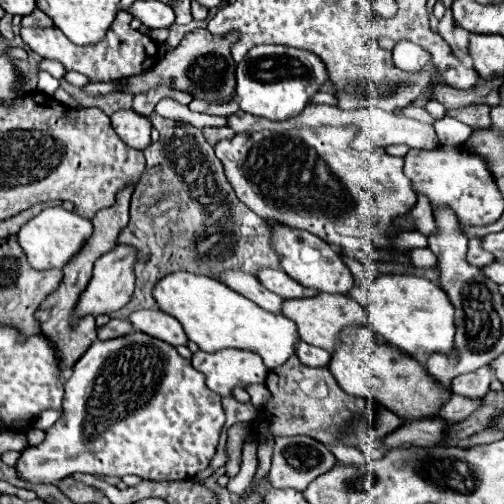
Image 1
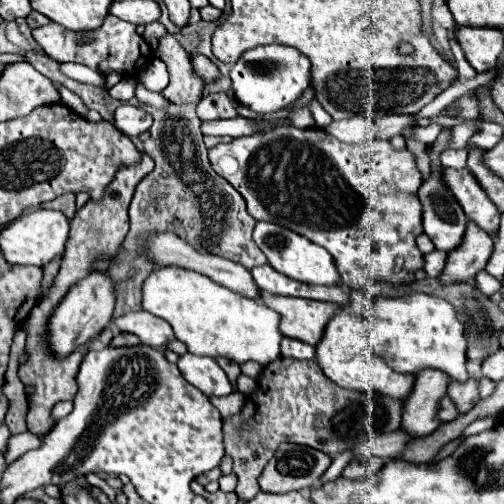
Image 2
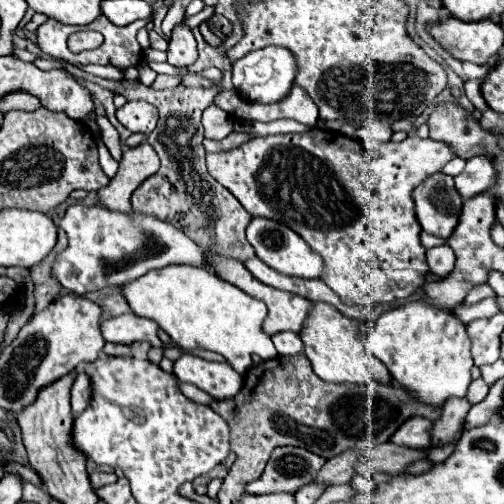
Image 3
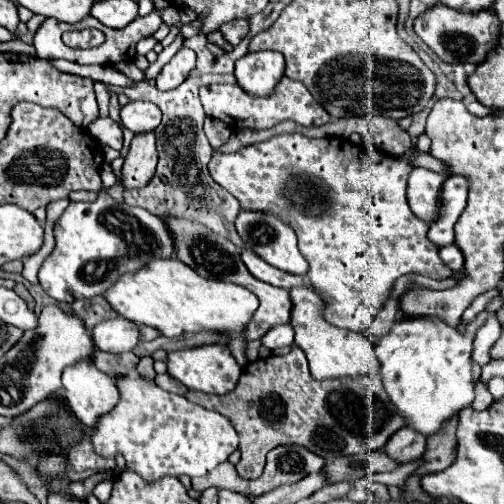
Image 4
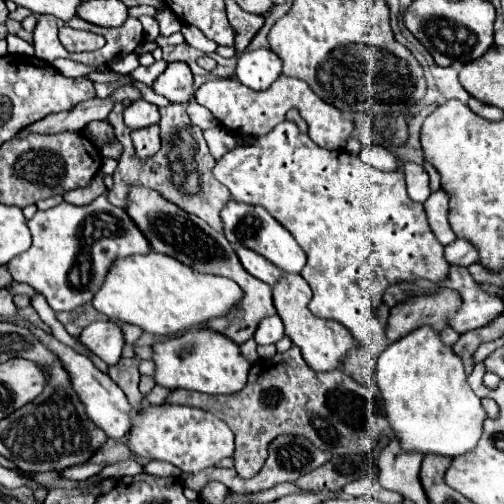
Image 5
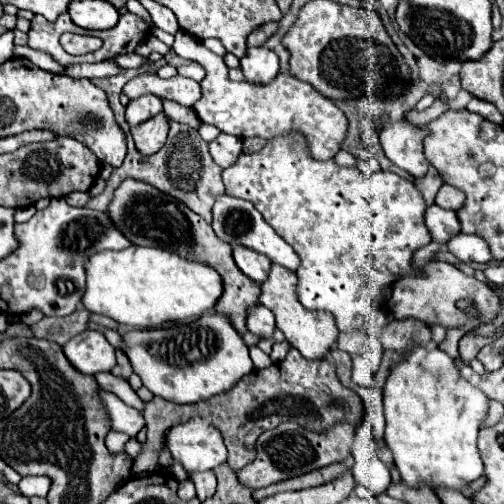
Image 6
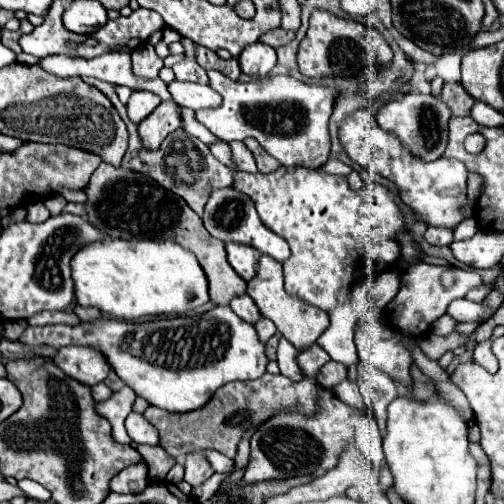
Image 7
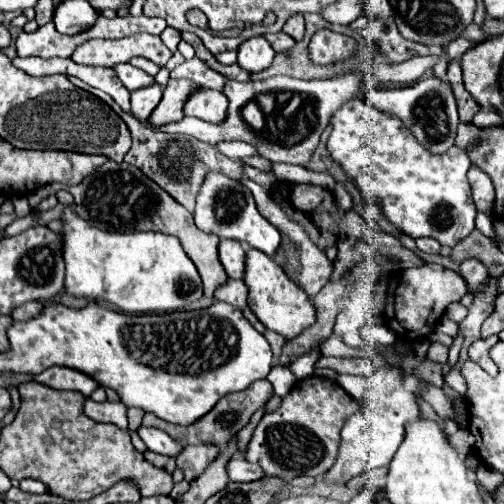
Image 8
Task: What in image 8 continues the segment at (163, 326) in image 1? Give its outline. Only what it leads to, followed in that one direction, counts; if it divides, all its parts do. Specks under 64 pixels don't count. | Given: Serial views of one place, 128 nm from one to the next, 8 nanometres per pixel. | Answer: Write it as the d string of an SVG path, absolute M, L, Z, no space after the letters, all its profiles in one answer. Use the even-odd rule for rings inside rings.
M68 366L46 368L44 372L36 374L34 380L40 384L48 384L50 388L56 388L56 390L76 390L76 392L82 392L84 396L90 396L98 388L96 380L92 380L92 376L88 376L84 372L76 372Z

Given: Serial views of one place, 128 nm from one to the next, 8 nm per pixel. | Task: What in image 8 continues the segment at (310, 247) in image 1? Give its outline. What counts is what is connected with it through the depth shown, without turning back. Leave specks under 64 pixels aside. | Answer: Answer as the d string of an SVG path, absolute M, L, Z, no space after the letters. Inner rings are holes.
M208 172L200 194L196 198L196 210L194 210L194 222L202 232L214 234L218 238L230 238L238 240L242 244L248 244L250 248L262 250L270 258L276 256L282 238L276 226L272 226L256 208L252 192L248 192L246 186L242 186L238 180L230 180L224 174Z

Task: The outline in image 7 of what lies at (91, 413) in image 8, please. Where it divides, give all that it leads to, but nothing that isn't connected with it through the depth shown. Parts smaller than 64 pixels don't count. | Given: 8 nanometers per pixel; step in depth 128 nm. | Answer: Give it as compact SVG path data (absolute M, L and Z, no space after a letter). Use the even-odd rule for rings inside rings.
M124 386L112 398L96 404L98 414L108 416L108 420L112 424L112 436L120 444L128 444L130 442L130 436L126 434L126 428L124 428L124 420L132 410L134 398L136 398L136 394L130 388Z

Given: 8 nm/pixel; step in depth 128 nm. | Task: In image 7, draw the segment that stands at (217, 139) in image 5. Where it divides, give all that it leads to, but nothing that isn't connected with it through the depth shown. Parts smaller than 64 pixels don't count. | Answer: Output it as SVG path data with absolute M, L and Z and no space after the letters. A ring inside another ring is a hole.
M228 142L230 152L232 152L232 162L238 170L246 170L246 172L256 172L256 162L252 152L246 148L244 142Z

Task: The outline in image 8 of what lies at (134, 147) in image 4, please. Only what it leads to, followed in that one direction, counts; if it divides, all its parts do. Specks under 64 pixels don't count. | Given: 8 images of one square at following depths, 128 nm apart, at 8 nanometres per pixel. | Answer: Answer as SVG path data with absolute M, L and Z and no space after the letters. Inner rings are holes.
M170 80L168 86L164 88L164 96L162 96L160 104L156 106L156 110L152 112L148 122L154 128L158 128L164 124L182 120L184 118L182 106L184 106L184 100L188 98L188 94L192 92L192 88L198 88L198 84L194 84L190 80Z

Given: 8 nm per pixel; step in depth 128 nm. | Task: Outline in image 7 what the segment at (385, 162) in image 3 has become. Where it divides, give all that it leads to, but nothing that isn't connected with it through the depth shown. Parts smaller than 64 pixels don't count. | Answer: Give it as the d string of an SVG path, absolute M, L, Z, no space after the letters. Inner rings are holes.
M278 166L274 172L268 174L234 172L232 186L238 192L250 196L260 220L290 244L292 256L282 264L286 292L326 312L338 306L340 290L352 288L354 284L364 282L366 278L374 278L390 270L402 254L398 234L408 232L406 218L388 186L374 184L372 188L352 190L346 176L336 176L302 166Z

